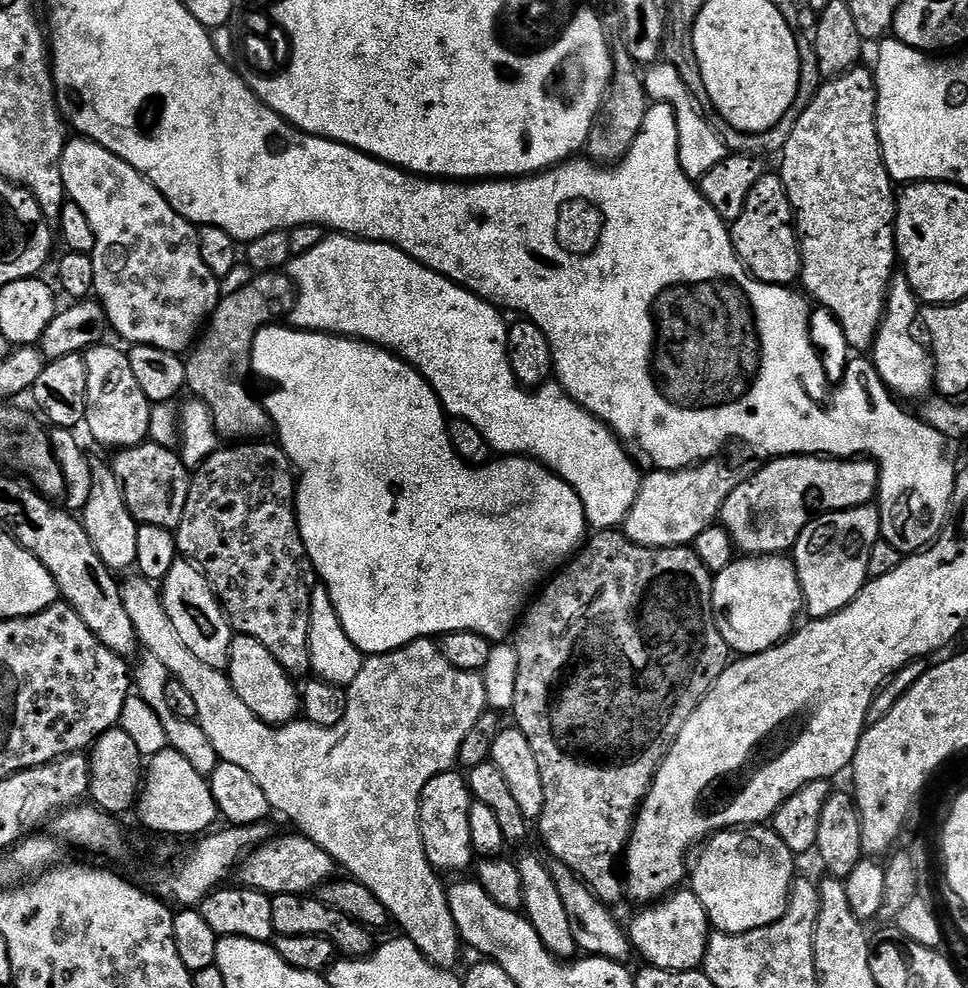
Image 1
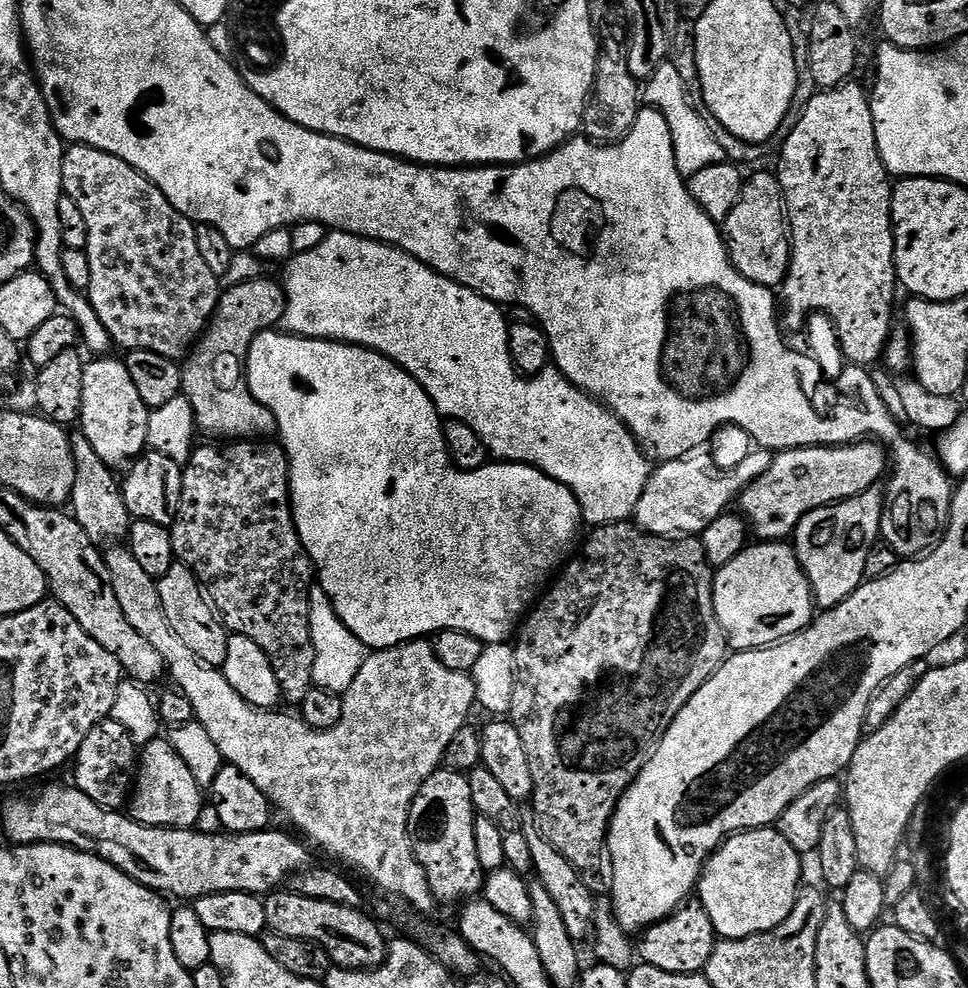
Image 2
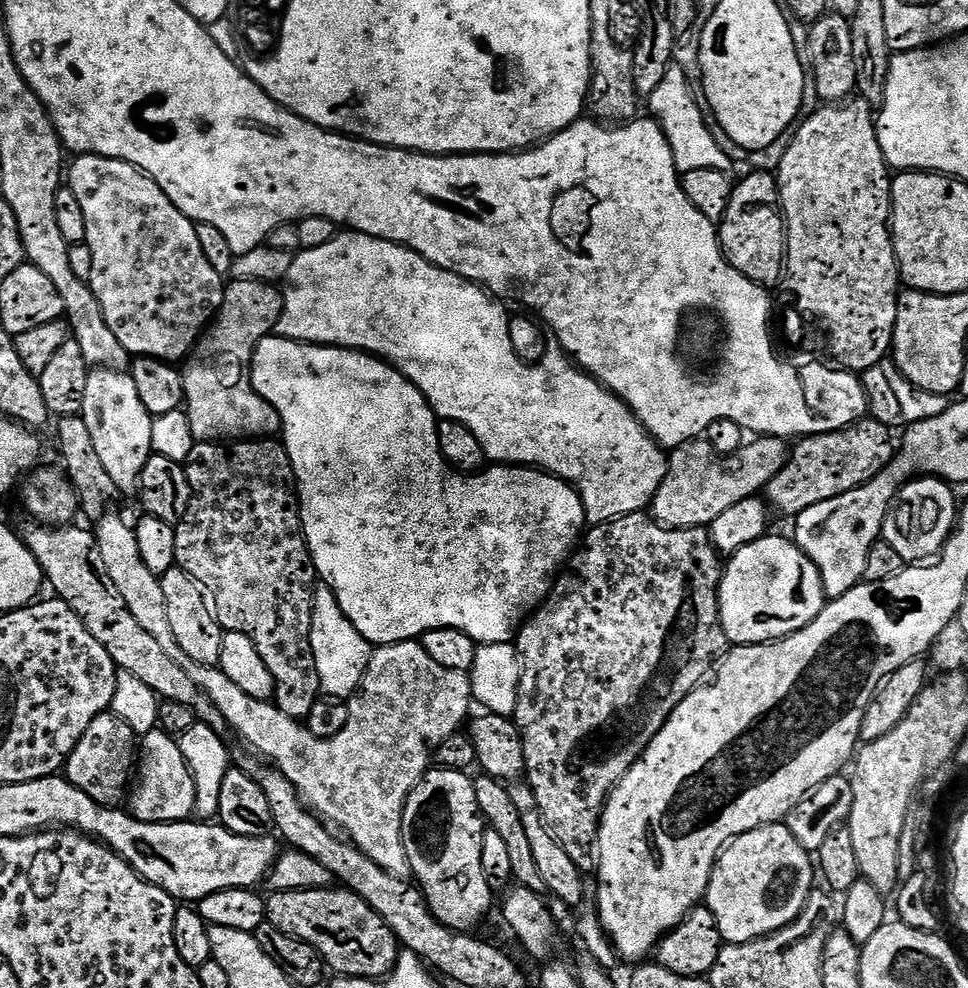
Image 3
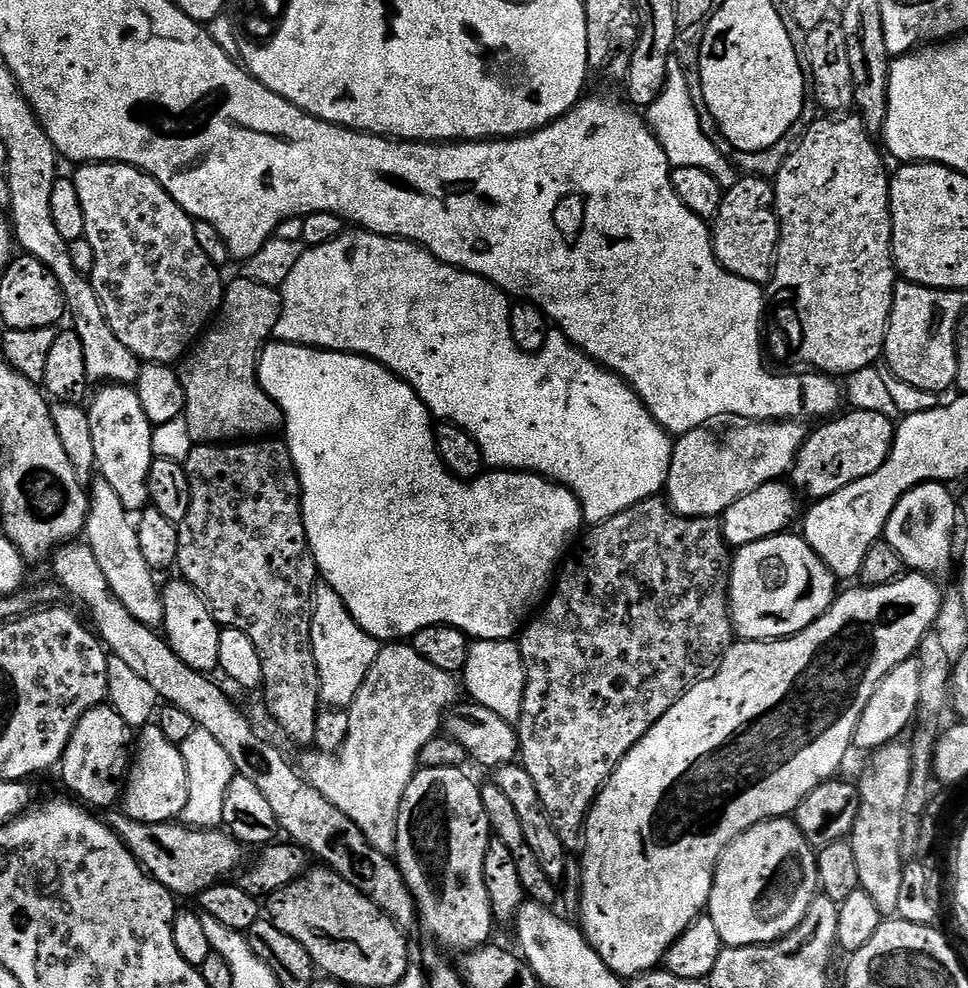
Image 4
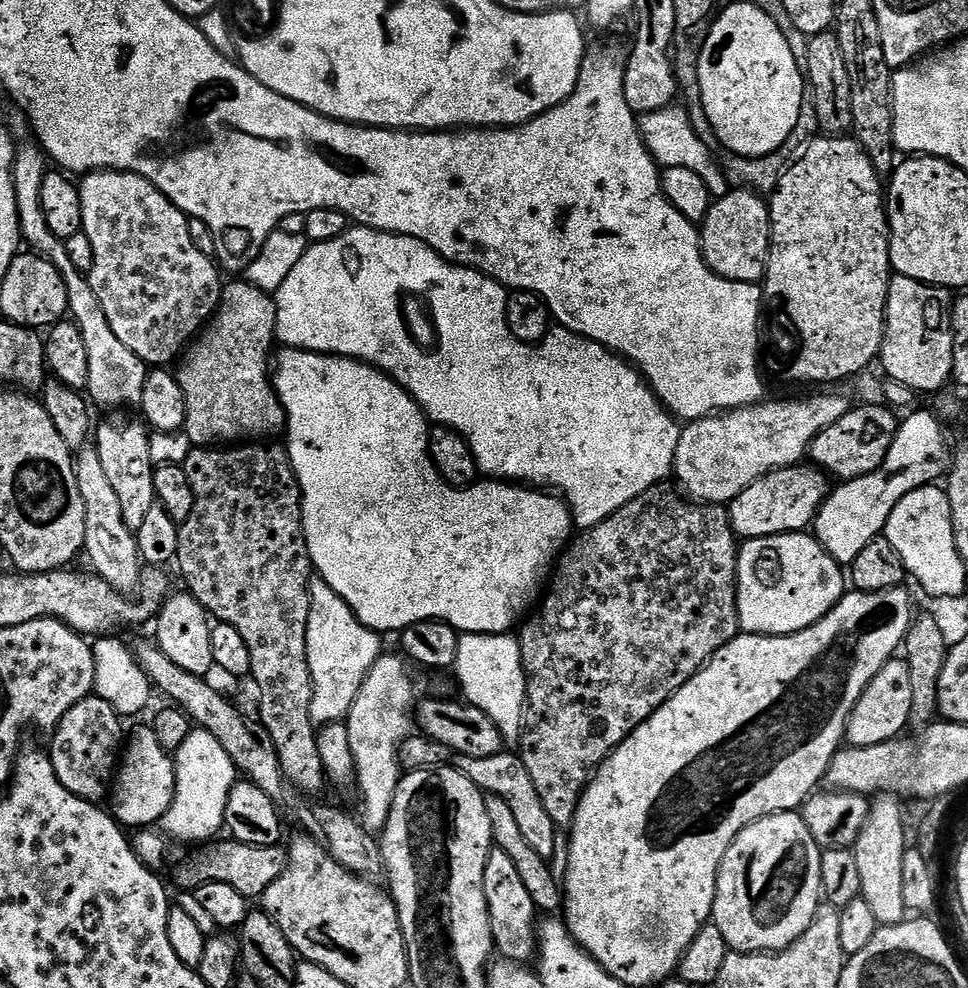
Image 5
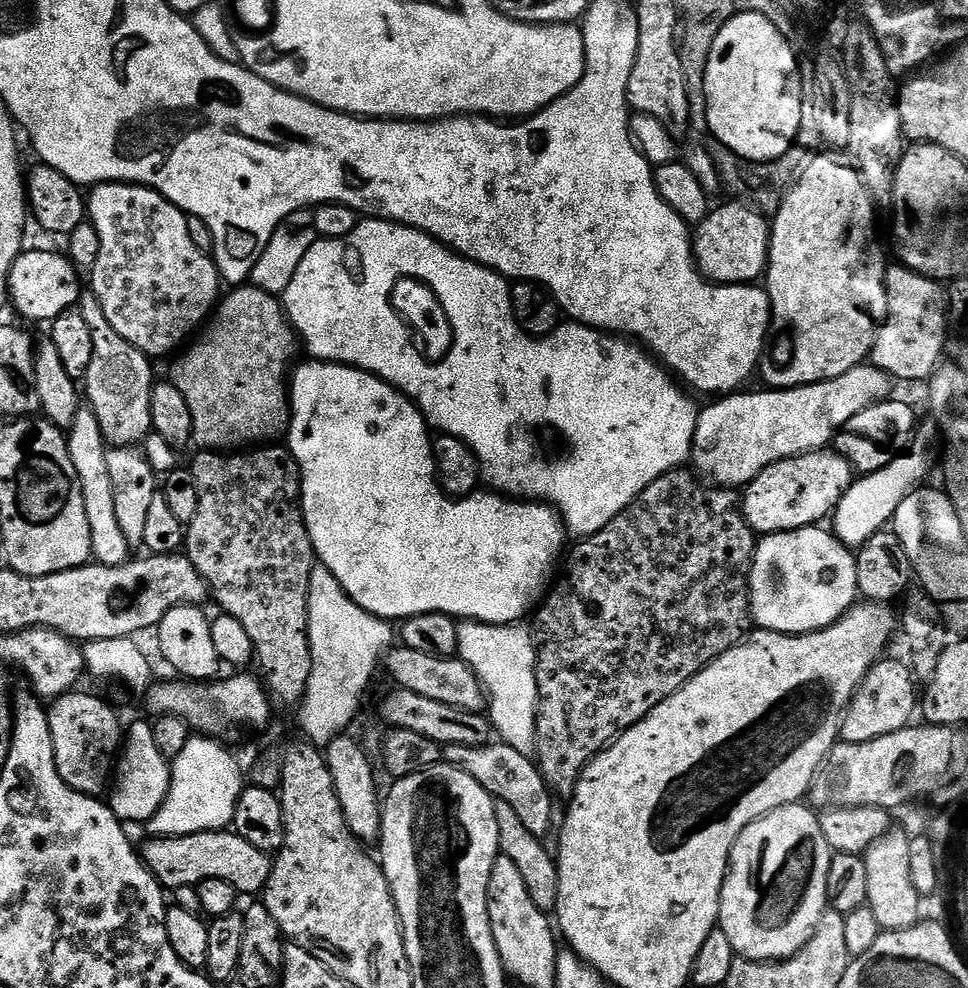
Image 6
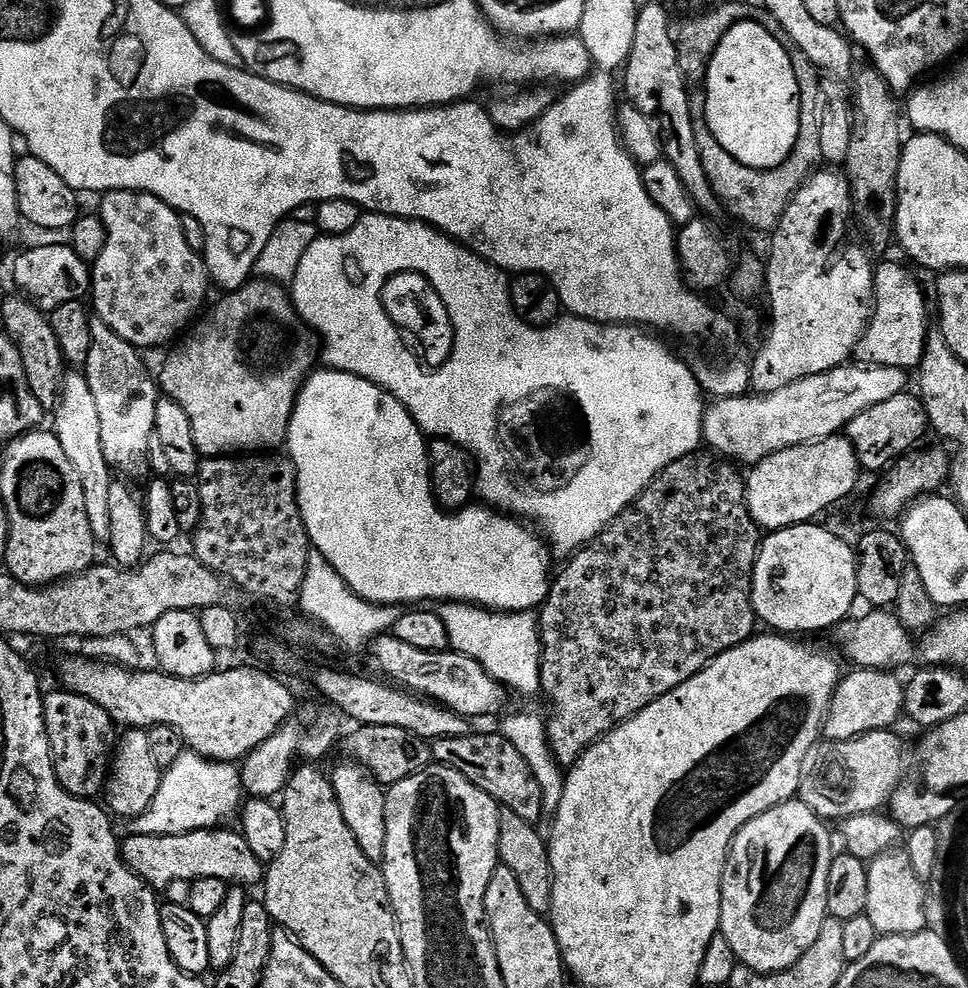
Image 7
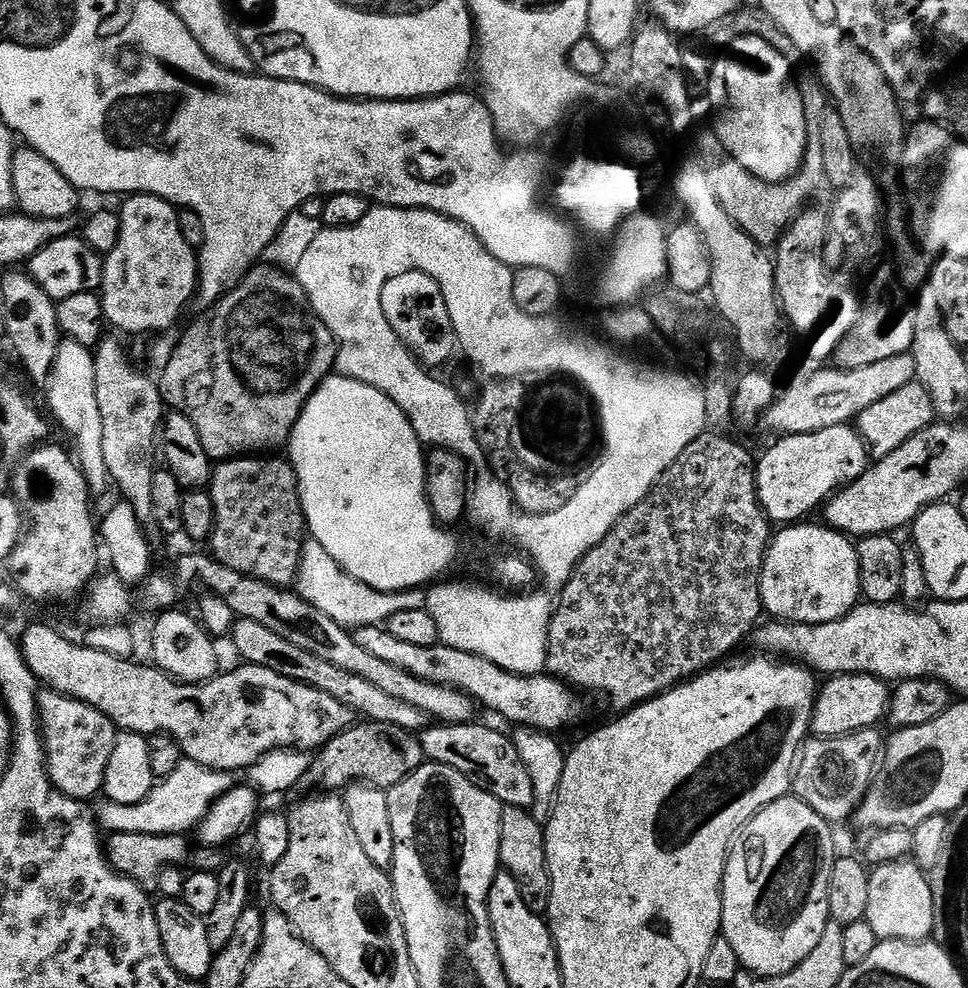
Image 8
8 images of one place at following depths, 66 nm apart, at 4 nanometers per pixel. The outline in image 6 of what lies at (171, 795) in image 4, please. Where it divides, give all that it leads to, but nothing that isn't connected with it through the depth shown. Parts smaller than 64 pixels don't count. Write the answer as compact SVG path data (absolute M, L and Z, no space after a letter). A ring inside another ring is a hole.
M146 719L145 721L136 720L130 726L128 724L118 759L114 764L110 791L106 796L106 803L112 813L121 822L127 822L129 825L130 823L143 825L152 820L154 814L158 814L162 802L166 802L166 794L170 790L171 781L170 762L160 753L158 745L154 743L154 730L151 723Z

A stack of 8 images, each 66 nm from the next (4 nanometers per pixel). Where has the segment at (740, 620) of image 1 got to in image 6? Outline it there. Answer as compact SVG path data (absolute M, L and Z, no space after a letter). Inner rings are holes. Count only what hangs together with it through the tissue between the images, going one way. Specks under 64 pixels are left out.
M824 526L799 528L789 532L769 532L757 543L756 552L752 556L752 571L748 573L748 590L752 618L757 629L766 632L785 632L788 636L801 636L804 632L817 632L823 628L828 628L831 624L837 624L858 600L858 570L856 569L856 558L853 549L846 547Z

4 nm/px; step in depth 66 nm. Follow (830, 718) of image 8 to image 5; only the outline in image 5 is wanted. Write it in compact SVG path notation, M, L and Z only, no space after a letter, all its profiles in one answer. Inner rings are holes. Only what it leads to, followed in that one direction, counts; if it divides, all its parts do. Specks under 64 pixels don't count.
M893 658L878 670L878 674L866 686L858 706L848 719L846 740L851 747L878 746L887 740L895 740L909 727L913 706L913 683L910 682L910 666L903 658Z

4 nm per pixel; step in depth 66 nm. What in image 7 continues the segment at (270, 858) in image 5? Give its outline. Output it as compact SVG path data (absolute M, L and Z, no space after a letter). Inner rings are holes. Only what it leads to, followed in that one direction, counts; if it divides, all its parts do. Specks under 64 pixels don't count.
M227 827L203 828L186 834L138 834L133 831L128 837L123 837L120 852L124 855L126 866L134 870L140 878L148 883L153 890L166 890L170 882L183 880L201 880L202 878L218 878L225 880L228 885L251 886L259 885L263 881L266 866L250 850L250 842L239 831L227 832Z

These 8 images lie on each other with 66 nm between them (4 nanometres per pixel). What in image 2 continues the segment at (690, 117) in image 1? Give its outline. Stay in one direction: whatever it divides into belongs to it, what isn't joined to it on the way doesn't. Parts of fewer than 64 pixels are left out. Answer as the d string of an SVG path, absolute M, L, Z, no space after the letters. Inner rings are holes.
M666 62L658 66L658 70L654 70L649 80L643 81L642 100L647 107L657 108L662 118L666 118L674 146L674 162L681 176L687 178L698 174L698 170L703 170L705 166L725 163L723 148L718 146L718 141L714 138L711 123L706 119L705 113L693 103L693 93L686 82L682 82L682 74L678 74L674 66Z

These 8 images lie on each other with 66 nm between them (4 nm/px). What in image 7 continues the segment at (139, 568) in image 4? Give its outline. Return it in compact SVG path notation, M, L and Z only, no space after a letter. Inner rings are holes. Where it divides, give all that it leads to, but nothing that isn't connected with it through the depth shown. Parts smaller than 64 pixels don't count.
M72 370L64 377L64 388L60 392L60 403L56 405L54 409L54 415L56 415L56 425L54 425L54 431L58 442L62 442L62 450L66 453L66 458L70 458L70 466L74 466L74 471L78 473L78 482L82 482L82 495L86 498L86 518L90 518L90 530L96 535L97 541L107 542L110 538L110 486L114 479L113 469L109 468L106 462L106 454L102 454L102 429L98 423L98 406L94 402L94 394L90 394L90 386L88 385L88 377L83 371Z

